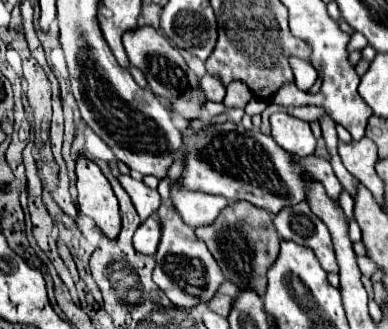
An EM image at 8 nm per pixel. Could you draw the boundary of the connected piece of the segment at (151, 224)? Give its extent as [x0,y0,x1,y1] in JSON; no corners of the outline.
[133,216,161,254]

